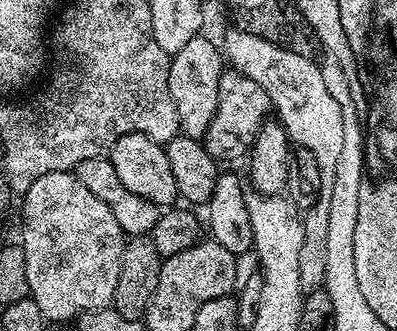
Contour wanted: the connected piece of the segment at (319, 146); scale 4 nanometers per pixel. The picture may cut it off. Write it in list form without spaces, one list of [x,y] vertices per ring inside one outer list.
[[[235,27],[229,28],[229,33],[222,40],[222,53],[227,64],[242,75],[249,76],[266,91],[271,101],[271,108],[280,117],[279,124],[288,133],[288,140],[293,146],[314,151],[314,159],[318,159],[318,171],[322,179],[322,187],[318,199],[311,207],[303,210],[302,246],[298,255],[298,271],[300,286],[311,291],[323,286],[326,271],[326,234],[330,232],[330,195],[334,195],[334,179],[338,171],[338,155],[342,155],[342,115],[346,112],[341,100],[335,93],[326,91],[326,79],[322,79],[321,66],[314,63],[312,57],[303,57],[294,51],[286,51],[266,39],[258,39],[258,35],[250,35]]]

